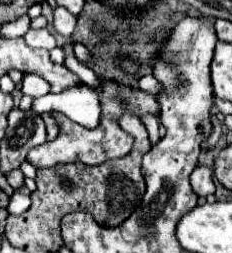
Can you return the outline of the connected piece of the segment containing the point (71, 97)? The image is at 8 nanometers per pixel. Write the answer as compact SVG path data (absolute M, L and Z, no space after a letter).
M84 84L72 86L58 94L46 94L42 98L36 98L32 110L38 114L60 112L84 128L96 128L100 124L102 112L98 92L94 92L94 88Z

